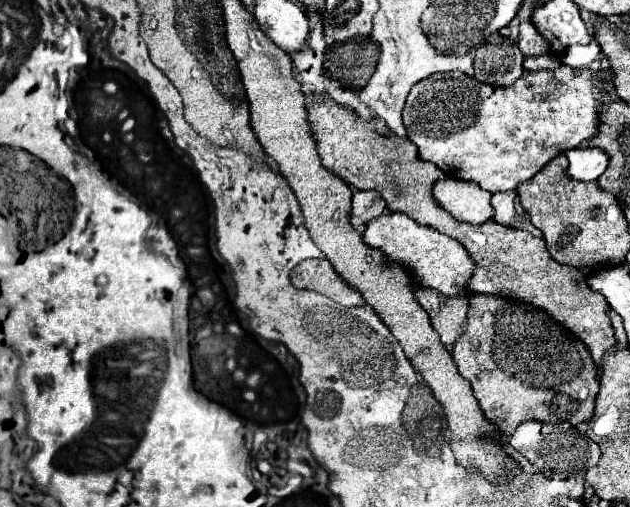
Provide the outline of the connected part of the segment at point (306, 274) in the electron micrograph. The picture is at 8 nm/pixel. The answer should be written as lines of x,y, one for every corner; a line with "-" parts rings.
309,259
299,263
291,271
291,283
299,289
311,289
321,295
327,295
345,307
365,305
361,293
357,293
357,289
353,289
349,283
345,283
327,259

